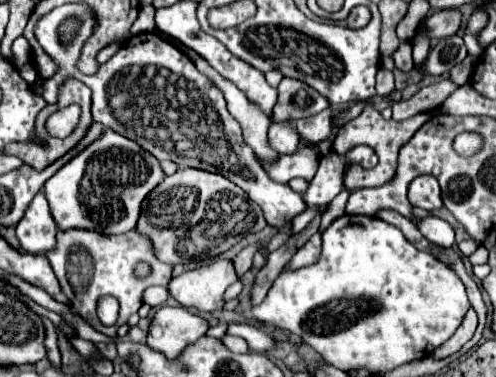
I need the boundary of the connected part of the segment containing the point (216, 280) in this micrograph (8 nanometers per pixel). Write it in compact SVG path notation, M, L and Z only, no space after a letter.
M218 259L210 265L190 269L174 277L168 285L170 295L182 307L194 307L198 311L224 309L224 291L236 281L234 265L228 259Z

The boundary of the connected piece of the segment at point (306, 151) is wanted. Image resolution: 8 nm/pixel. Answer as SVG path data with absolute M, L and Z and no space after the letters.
M300 139L300 149L294 155L280 155L276 163L264 163L264 169L278 183L288 183L294 177L310 181L318 169L318 147Z

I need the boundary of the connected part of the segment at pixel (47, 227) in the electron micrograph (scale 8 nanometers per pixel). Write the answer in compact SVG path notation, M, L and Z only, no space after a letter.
M40 191L26 209L26 215L16 225L16 237L28 253L44 253L54 247L56 243L54 235L56 235L56 223L54 217L50 215L46 195L44 191Z

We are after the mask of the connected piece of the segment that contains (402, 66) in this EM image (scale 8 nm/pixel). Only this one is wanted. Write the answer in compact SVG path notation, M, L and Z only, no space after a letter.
M400 43L400 49L392 55L396 69L400 71L412 71L414 69L414 61L412 61L412 45L410 43Z

